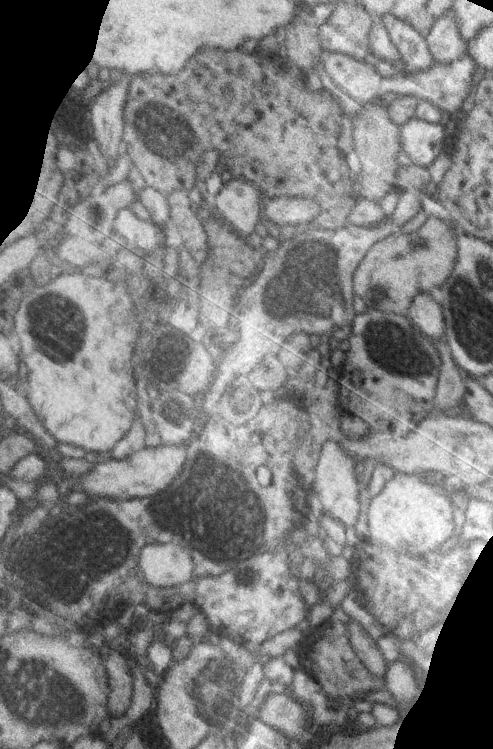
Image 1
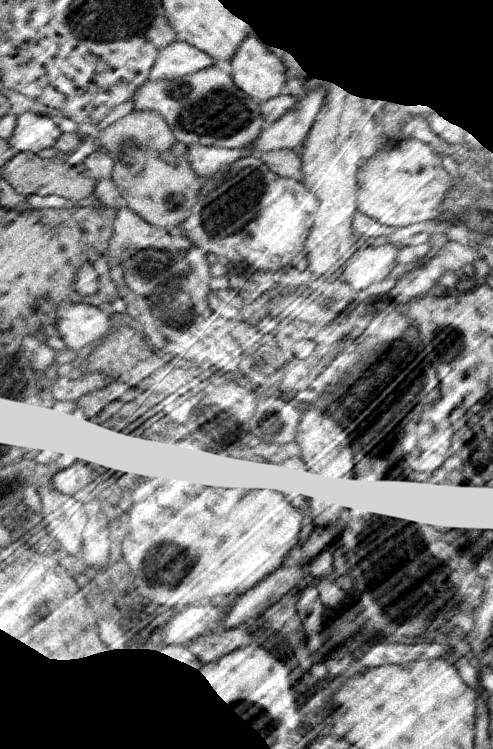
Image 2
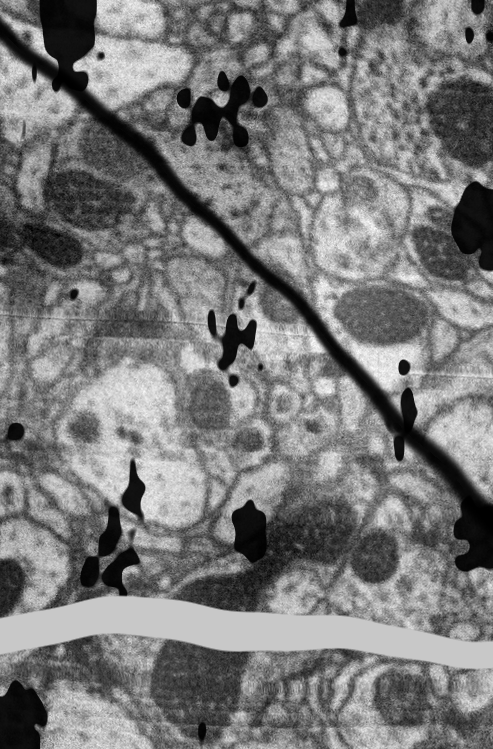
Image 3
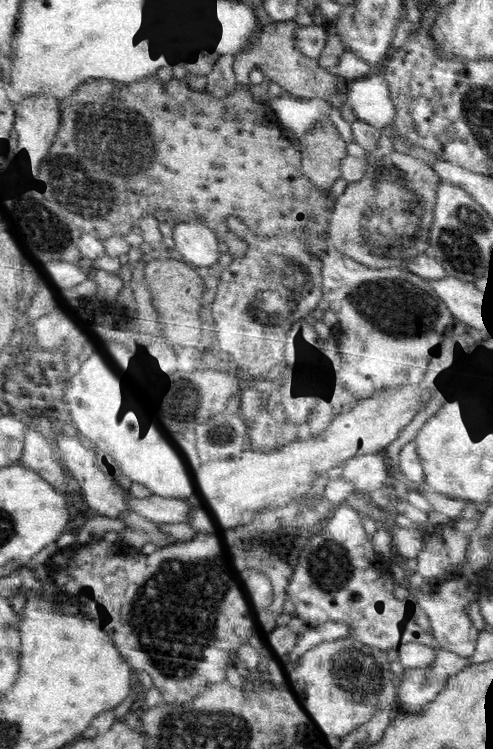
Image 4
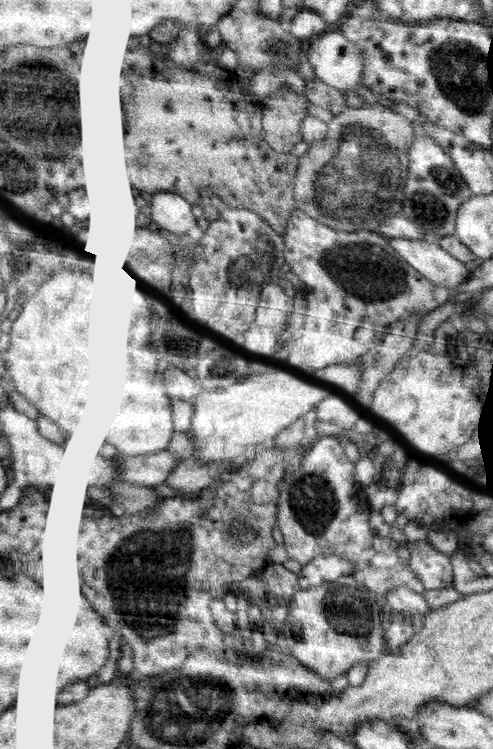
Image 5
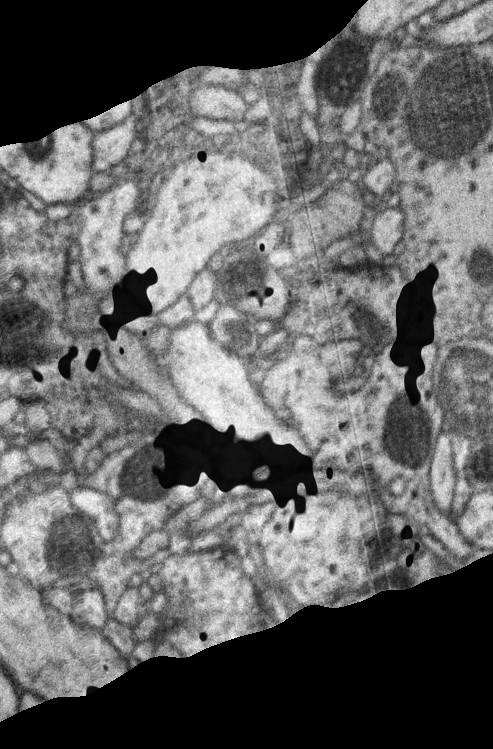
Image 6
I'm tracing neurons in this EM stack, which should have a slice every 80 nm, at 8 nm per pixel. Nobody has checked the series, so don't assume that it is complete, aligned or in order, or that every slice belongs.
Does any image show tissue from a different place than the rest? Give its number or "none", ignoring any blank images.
none

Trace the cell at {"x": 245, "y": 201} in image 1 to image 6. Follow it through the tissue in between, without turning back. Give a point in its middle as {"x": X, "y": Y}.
{"x": 388, "y": 225}

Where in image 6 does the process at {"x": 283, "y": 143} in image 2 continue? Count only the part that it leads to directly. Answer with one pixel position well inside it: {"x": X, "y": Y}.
{"x": 443, "y": 479}

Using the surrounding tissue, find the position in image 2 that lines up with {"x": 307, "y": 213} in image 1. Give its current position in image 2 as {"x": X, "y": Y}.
{"x": 90, "y": 256}

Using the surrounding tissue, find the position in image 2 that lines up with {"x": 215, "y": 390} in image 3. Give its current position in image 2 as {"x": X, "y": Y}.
{"x": 213, "y": 411}

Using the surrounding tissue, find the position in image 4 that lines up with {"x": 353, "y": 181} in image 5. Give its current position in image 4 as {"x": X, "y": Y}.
{"x": 391, "y": 222}

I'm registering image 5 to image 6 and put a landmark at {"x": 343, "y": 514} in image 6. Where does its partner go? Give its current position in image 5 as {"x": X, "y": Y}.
{"x": 411, "y": 367}

